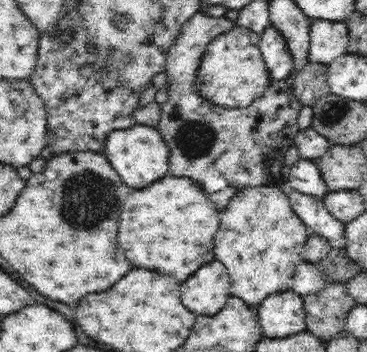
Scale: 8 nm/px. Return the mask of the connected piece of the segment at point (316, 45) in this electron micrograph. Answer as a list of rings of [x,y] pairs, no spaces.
[[[316,18],[310,27],[308,61],[329,65],[336,57],[346,54],[349,30],[344,21]]]

